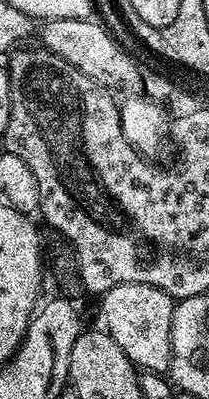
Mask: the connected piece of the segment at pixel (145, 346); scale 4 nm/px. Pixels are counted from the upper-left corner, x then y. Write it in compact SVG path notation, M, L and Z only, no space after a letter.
M120 283L101 294L102 321L107 333L116 339L120 351L139 370L165 374L172 359L172 317L175 298L148 283Z

